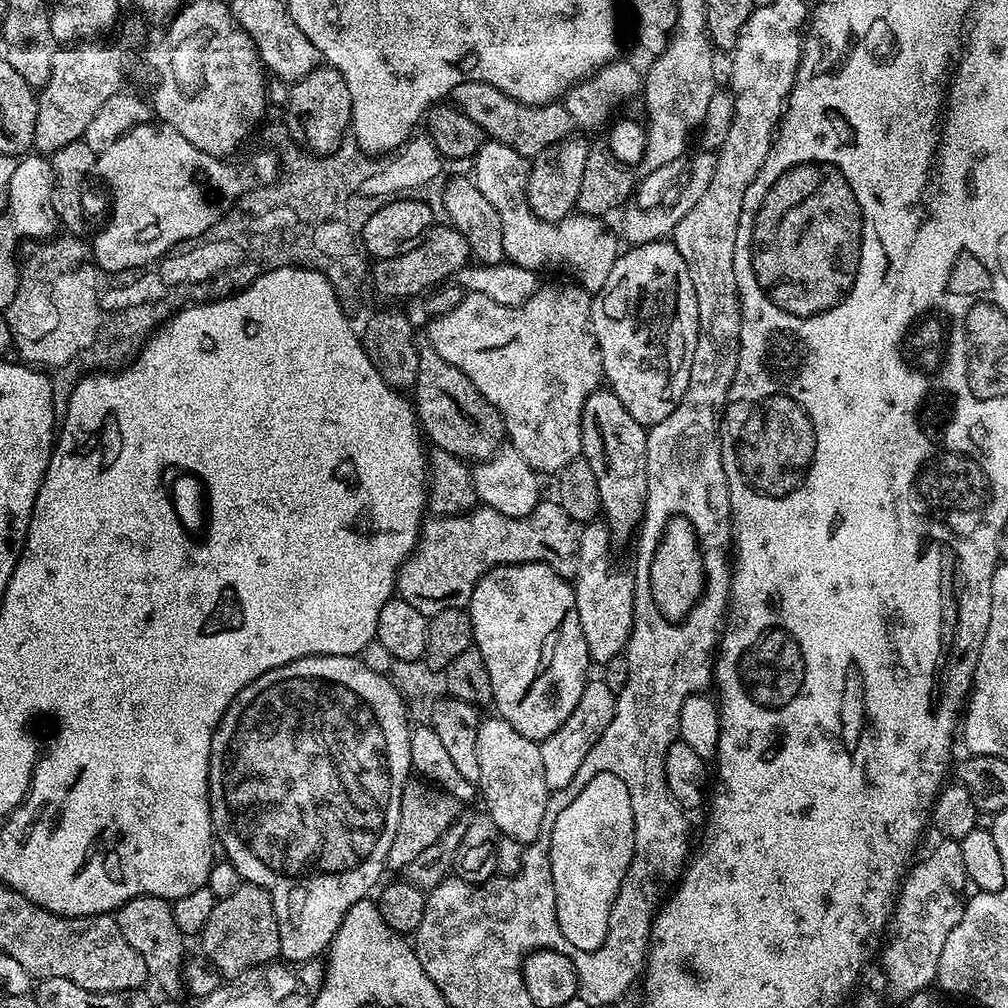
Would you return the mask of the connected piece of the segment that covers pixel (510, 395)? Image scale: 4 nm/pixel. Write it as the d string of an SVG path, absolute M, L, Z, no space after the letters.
M579 283L572 284L548 284L537 287L536 292L525 304L519 308L511 308L510 306L502 306L498 302L494 302L485 296L465 295L464 301L458 306L454 306L454 310L450 310L450 314L445 316L433 316L427 322L428 324L428 340L427 343L435 352L442 354L442 358L446 358L446 362L450 362L454 366L458 366L458 370L462 370L462 374L466 374L466 378L470 378L470 382L474 382L474 386L486 398L488 404L492 404L500 412L500 417L504 419L504 431L506 433L507 443L524 458L533 470L537 473L552 472L559 473L572 460L577 459L581 455L580 446L580 423L582 422L582 410L586 406L586 398L591 392L597 391L601 387L600 375L605 375L606 364L600 361L601 345L596 342L596 333L592 327L594 324L594 309L592 306L592 296L587 290L581 288Z

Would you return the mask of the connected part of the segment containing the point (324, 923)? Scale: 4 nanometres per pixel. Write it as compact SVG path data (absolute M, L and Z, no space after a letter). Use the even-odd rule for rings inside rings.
M307 656L301 660L290 662L286 666L278 666L271 668L269 672L263 672L259 678L252 680L238 693L232 700L232 704L224 712L224 717L220 720L216 733L212 735L212 753L210 754L210 762L208 763L208 798L212 805L212 827L215 835L218 837L218 844L224 847L227 863L233 864L238 870L241 881L249 884L256 884L260 888L265 888L270 894L272 905L274 906L274 914L278 922L278 930L280 931L280 956L285 961L291 962L293 965L300 964L303 960L312 960L315 956L323 957L327 953L332 939L336 937L336 932L342 926L342 918L346 918L346 914L350 910L350 906L354 906L360 900L365 899L369 895L368 891L372 887L375 889L381 883L380 875L386 872L386 861L390 854L390 842L394 842L396 831L398 830L398 814L400 813L400 803L402 802L402 790L404 783L410 779L410 773L413 771L411 760L411 736L410 713L407 704L404 703L404 697L401 696L396 685L392 683L387 675L382 673L374 673L373 670L367 669L360 658L355 656ZM220 756L224 759L224 785L220 788Z

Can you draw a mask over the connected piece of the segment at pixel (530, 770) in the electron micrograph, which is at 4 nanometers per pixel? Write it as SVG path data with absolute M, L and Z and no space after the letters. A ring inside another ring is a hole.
M499 718L481 719L478 730L479 791L488 803L487 815L496 823L497 833L509 836L525 846L536 841L542 830L542 818L550 806L546 774L542 774L542 754L537 741L526 738Z

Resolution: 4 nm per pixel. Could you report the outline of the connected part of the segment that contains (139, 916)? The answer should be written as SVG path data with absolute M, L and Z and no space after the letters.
M136 896L116 909L114 915L118 922L118 930L122 930L122 938L126 938L126 942L130 942L130 946L134 946L138 954L142 954L149 977L153 981L157 980L168 991L165 993L176 994L176 991L181 991L186 937L180 933L178 926L174 926L171 903L160 896Z

